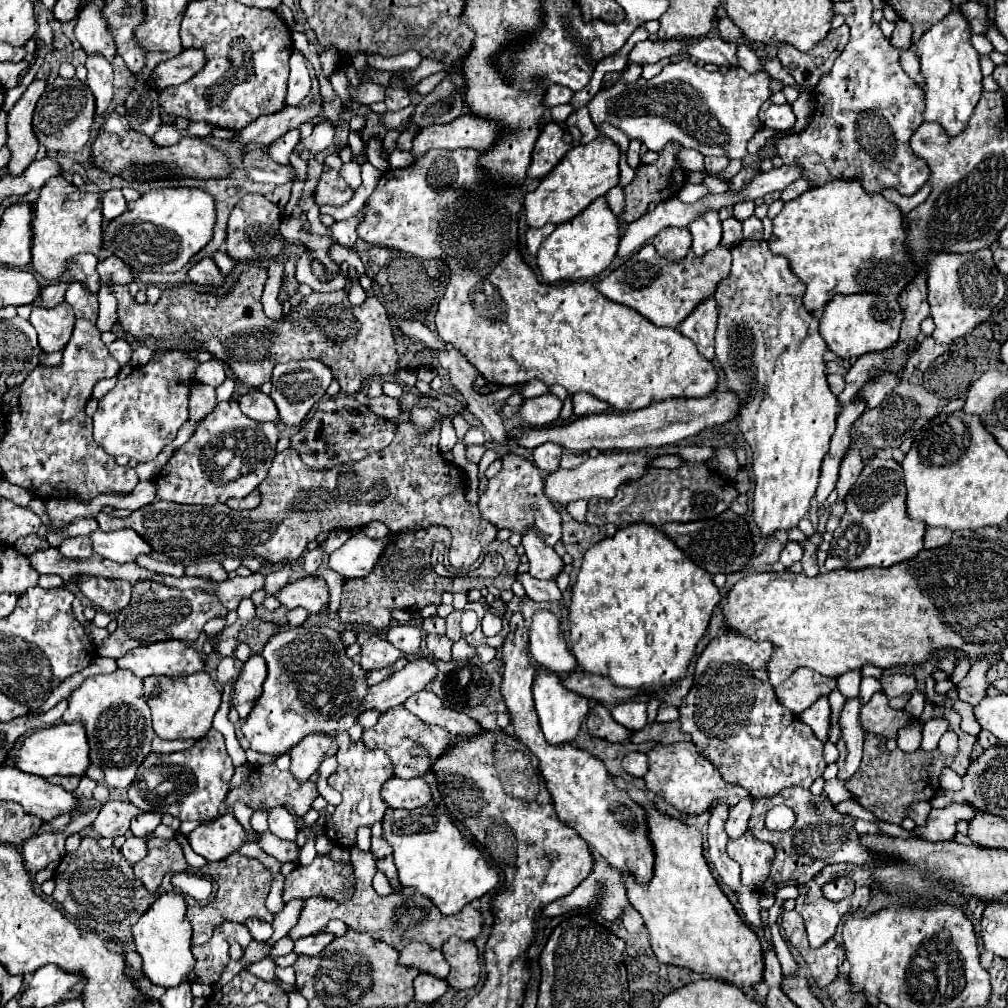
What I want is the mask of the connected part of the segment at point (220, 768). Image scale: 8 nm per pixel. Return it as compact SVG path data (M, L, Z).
M214 728L196 742L194 748L172 754L150 752L134 782L128 788L128 800L142 812L172 814L178 820L212 820L218 816L218 804L228 794L228 784L234 774L232 760L224 746L224 736Z

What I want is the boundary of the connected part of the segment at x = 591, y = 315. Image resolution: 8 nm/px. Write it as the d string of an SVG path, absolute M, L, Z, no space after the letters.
M430 150L408 168L384 172L366 202L366 216L358 226L364 242L446 262L450 280L436 310L440 338L462 352L490 384L518 386L536 378L546 386L560 384L568 394L588 392L626 412L668 398L702 398L714 392L718 374L712 362L704 360L694 342L678 330L654 326L632 308L604 298L590 282L574 282L568 288L538 282L520 254L518 218L524 194L532 192L540 184L540 178L534 178L530 188L494 186L492 178L480 168L482 154L480 150Z

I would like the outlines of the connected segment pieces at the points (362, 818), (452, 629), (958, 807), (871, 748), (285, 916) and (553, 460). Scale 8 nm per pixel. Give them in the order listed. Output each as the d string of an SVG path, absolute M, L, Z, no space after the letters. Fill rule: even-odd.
M338 732L336 740L340 750L336 754L338 768L334 774L328 776L328 784L342 794L342 804L336 806L334 814L326 820L326 836L342 848L352 848L356 844L356 830L360 826L372 826L374 822L382 820L388 804L380 796L382 784L394 776L392 762L382 750L370 750L364 746L362 740L352 742L348 732Z
M454 610L448 618L446 618L446 636L452 640L452 642L458 642L462 638L460 634L460 616L462 612L460 610Z
M950 804L946 808L930 812L928 824L916 828L914 832L930 842L940 842L940 840L950 840L954 836L954 828L960 820L972 820L976 816L976 810L968 804Z
M944 708L944 720L948 720L948 730L958 734L958 752L954 756L944 756L940 750L922 750L918 748L916 752L908 754L898 748L896 740L882 738L878 734L864 732L864 758L858 774L854 778L846 780L846 788L850 796L868 812L872 812L876 818L886 820L886 822L896 822L900 824L906 818L908 808L914 802L920 800L932 800L934 794L940 790L940 774L944 768L952 768L958 776L966 774L966 766L972 762L972 750L976 744L976 738L972 734L966 734L960 730L960 714L954 712L952 708ZM880 744L886 744L886 750L880 750Z
M294 900L294 902L290 902L290 906L284 906L282 912L274 916L274 922L272 922L274 934L272 934L270 940L266 940L266 944L274 946L280 938L284 938L284 936L290 932L290 928L298 922L298 916L300 916L300 912L302 912L302 906L304 906L304 902Z
M542 444L538 448L534 448L534 464L544 470L544 472L552 472L552 470L558 470L560 466L560 456L562 456L562 448L558 444Z

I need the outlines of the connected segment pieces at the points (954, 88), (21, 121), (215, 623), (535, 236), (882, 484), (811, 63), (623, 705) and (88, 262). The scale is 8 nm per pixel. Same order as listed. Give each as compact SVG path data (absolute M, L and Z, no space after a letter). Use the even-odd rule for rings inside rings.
M954 8L946 18L936 22L916 44L916 54L920 58L922 72L926 76L926 122L938 122L950 136L960 134L966 128L974 106L982 94L982 70L980 54L972 48L970 26L964 14Z
M34 80L8 112L8 146L12 150L12 158L8 162L10 174L22 174L30 162L36 160L38 138L34 138L32 114L44 88L46 80Z
M214 618L214 620L210 620L210 622L204 626L204 632L206 632L208 638L212 640L212 644L218 646L218 634L220 634L224 628L226 628L226 618L224 618L224 620L222 620L222 618Z
M546 224L546 226L542 226L542 228L530 228L528 232L526 232L526 246L528 246L528 252L530 254L536 254L538 252L538 248L540 248L540 244L554 232L554 224Z
M872 458L870 464L862 470L860 478L846 496L846 514L840 520L840 526L834 530L830 542L826 570L838 568L888 568L902 560L914 558L922 550L926 524L912 520L906 514L906 486L904 472L896 460Z
M847 24L832 29L812 50L800 52L790 44L778 48L778 60L782 68L794 76L800 86L814 88L822 74L830 72L838 54L842 54L849 41L850 28Z
M627 700L614 704L610 708L612 718L626 726L628 730L642 730L648 724L647 702L643 700Z
M78 254L74 260L68 262L68 272L88 290L98 290L100 276L96 272L96 264L98 260L94 254Z

